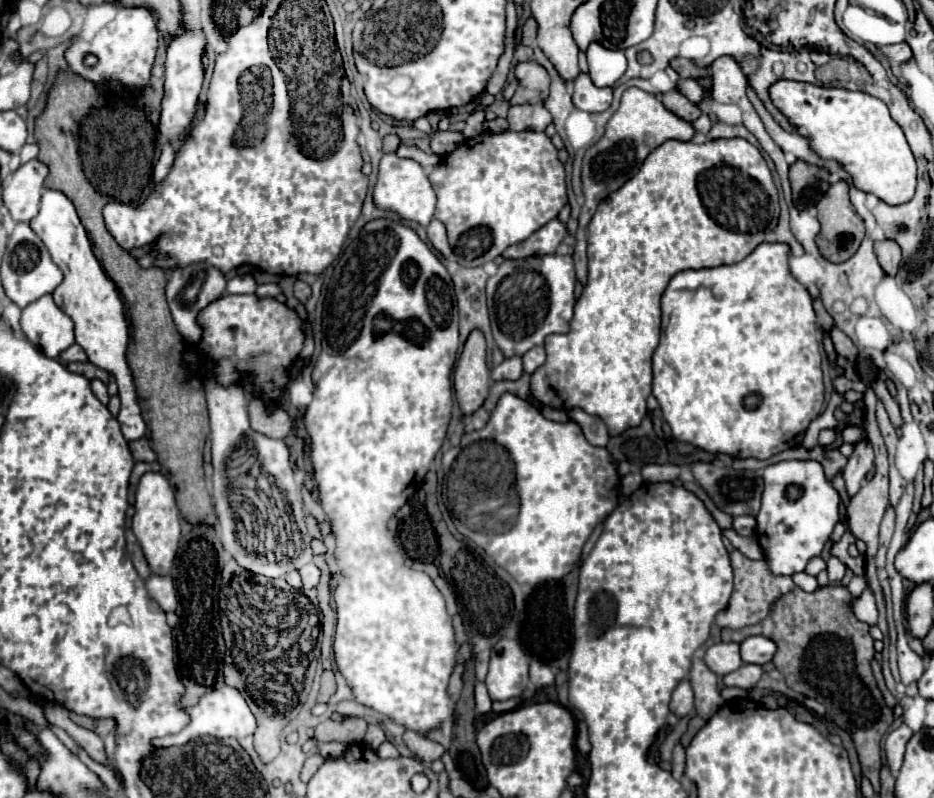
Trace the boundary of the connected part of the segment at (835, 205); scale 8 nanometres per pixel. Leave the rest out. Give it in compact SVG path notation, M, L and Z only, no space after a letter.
M846 181L834 183L826 191L826 195L820 199L820 203L816 207L818 207L820 225L822 225L822 231L818 233L816 243L818 243L818 249L820 249L822 257L828 259L828 261L832 261L832 263L842 263L842 261L850 259L858 251L858 247L862 243L862 237L864 237L864 221L856 215L854 207L850 203L848 183Z

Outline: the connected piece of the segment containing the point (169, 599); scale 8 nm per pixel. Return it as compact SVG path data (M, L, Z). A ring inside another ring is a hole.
M150 575L150 579L146 579L146 589L150 593L152 599L158 601L158 605L168 613L168 611L176 611L176 589L170 577L162 577L162 575Z

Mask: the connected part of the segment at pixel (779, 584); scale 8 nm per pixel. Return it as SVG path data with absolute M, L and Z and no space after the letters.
M734 549L730 553L730 559L732 559L732 569L734 569L734 593L730 597L728 607L716 615L716 625L720 625L720 627L742 629L746 625L754 625L754 623L766 619L768 613L772 611L772 605L782 595L786 595L788 591L792 591L796 587L792 583L792 577L788 577L788 575L774 575L764 559L752 561L752 559L744 557L738 549Z

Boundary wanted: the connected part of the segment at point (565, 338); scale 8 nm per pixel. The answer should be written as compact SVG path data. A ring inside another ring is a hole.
M712 139L702 145L696 145L692 141L664 141L660 147L656 147L642 163L638 173L628 179L618 191L610 193L608 199L604 199L598 205L598 211L594 213L592 221L588 223L588 283L584 287L582 297L578 299L574 307L574 317L570 321L570 331L568 333L554 333L546 337L546 367L542 371L536 371L532 375L532 395L556 409L570 409L570 407L580 407L590 415L598 415L610 435L614 431L624 431L626 427L636 427L647 415L647 398L652 393L652 353L658 347L660 339L660 297L668 285L668 281L684 269L702 269L702 267L718 267L718 265L730 265L742 261L746 255L750 255L760 243L762 235L772 229L776 223L776 217L780 213L778 207L778 193L770 175L770 169L760 155L760 151L750 145L746 139Z

